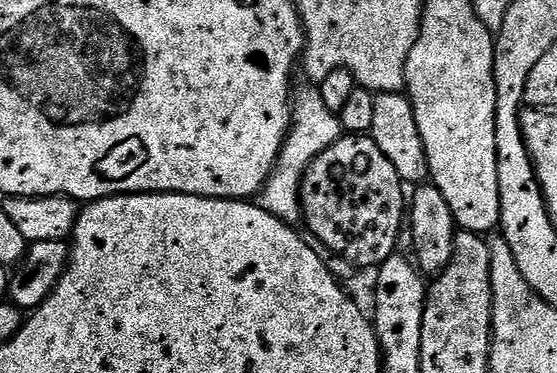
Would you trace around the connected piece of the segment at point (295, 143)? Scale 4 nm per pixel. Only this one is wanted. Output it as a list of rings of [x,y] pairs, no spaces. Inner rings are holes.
[[[307,86],[311,88],[303,88],[294,93],[293,96],[293,123],[290,132],[287,134],[287,141],[283,143],[283,148],[279,152],[279,157],[275,163],[275,169],[271,172],[271,176],[267,179],[267,184],[263,187],[262,192],[257,197],[259,207],[264,208],[269,214],[273,214],[277,218],[281,218],[285,223],[292,226],[299,226],[304,223],[302,202],[300,200],[300,192],[302,190],[303,176],[310,168],[310,164],[322,154],[323,151],[329,150],[334,143],[337,143],[341,137],[341,129],[339,127],[339,118],[337,113],[329,110],[329,106],[325,106],[325,98],[321,98],[318,87]]]

